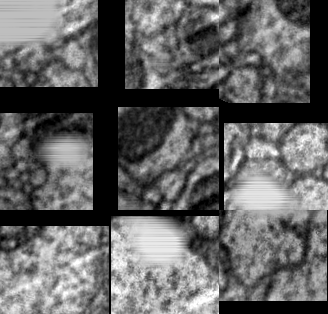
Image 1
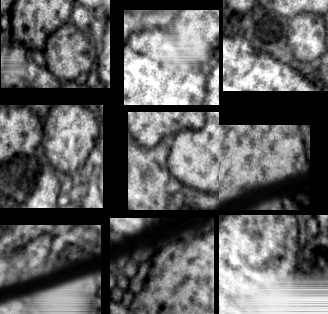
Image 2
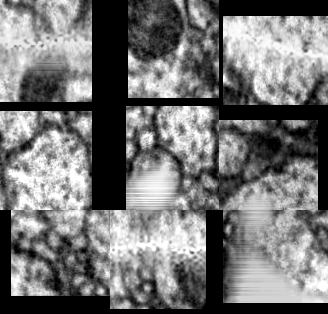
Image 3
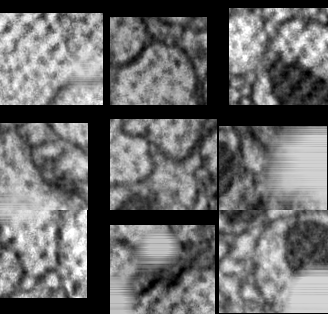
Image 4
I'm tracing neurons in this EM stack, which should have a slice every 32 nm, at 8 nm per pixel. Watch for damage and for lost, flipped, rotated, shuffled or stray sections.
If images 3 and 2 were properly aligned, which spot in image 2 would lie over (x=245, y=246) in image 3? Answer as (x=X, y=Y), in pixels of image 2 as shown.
(x=296, y=246)

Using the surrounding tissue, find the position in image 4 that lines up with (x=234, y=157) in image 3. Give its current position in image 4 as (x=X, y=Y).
(x=123, y=268)

